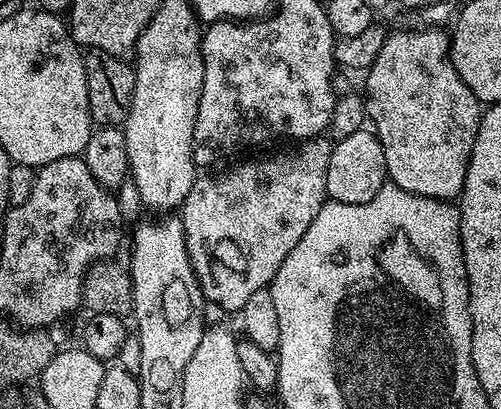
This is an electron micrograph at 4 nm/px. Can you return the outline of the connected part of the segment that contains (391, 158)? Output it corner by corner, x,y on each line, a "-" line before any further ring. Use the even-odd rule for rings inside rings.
417,27
418,28
414,29
413,32
392,32
388,34
385,38
384,46
380,52
378,52
378,56
374,60
372,66
367,69
368,92
366,91
366,116
377,138
380,140
382,154
386,158
388,180
398,185
402,190
410,190
412,194
422,194
426,198
452,202
459,197
460,191
464,189
468,159
474,150
474,138
478,134
478,126
480,125
480,117
482,115
482,105
479,100
474,98
474,94
470,94
470,86
466,86
466,82
462,82
462,78
458,78
458,70
454,70
452,45
450,43
449,33
441,30
439,27

